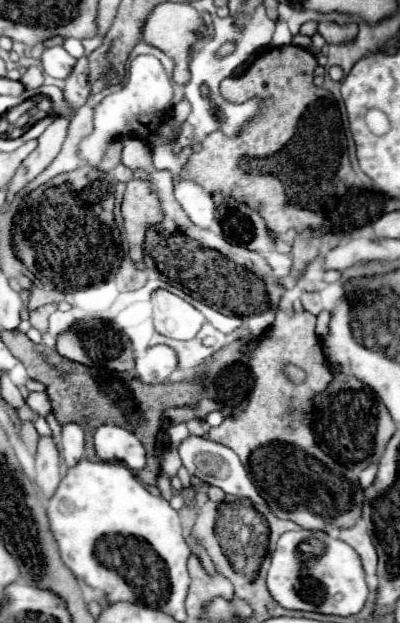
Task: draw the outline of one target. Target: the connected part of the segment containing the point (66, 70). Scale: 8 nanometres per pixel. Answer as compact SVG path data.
M53 46L45 48L41 54L41 66L45 74L53 78L67 78L75 66L75 58L63 48L63 46Z

